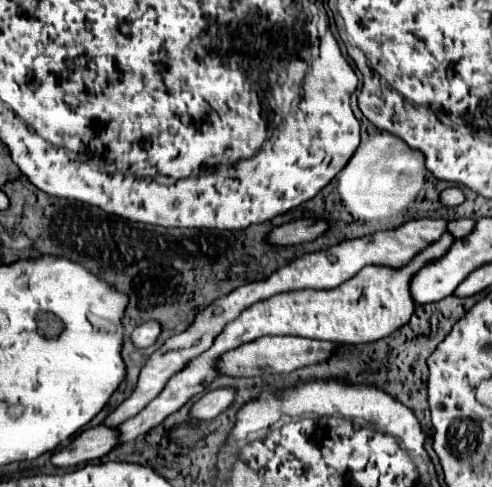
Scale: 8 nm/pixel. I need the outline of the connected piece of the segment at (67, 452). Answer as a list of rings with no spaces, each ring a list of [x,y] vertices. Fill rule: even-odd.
[[[97,425],[91,429],[85,429],[81,435],[77,435],[67,447],[63,447],[59,453],[51,457],[51,461],[57,467],[75,467],[91,459],[105,457],[111,449],[119,445],[119,429]]]

